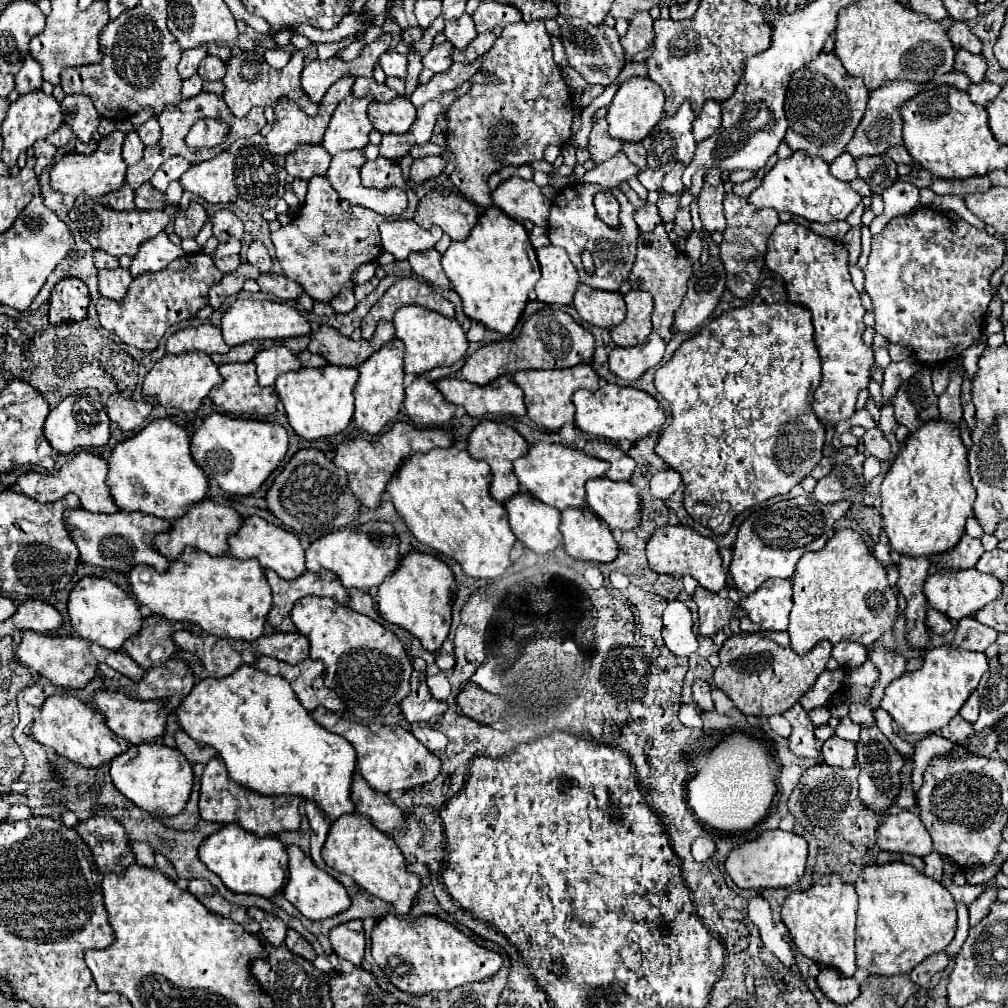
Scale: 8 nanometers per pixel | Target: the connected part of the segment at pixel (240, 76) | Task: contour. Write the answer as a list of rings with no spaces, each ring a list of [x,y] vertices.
[[[293,51],[291,61],[283,69],[273,69],[267,61],[255,63],[255,61],[241,61],[239,57],[231,57],[225,63],[225,69],[227,71],[223,77],[223,85],[225,85],[223,101],[229,105],[231,113],[237,117],[245,115],[255,105],[259,105],[259,107],[273,105],[279,97],[293,99],[309,115],[317,115],[317,111],[319,111],[319,105],[313,105],[313,101],[309,101],[309,97],[305,97],[305,91],[301,89],[301,83],[299,83],[299,77],[303,71],[303,51]]]

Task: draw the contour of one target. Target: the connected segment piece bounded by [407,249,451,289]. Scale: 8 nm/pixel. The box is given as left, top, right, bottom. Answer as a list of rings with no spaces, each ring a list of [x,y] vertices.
[[[427,249],[421,253],[409,253],[409,263],[413,271],[421,277],[425,277],[429,283],[435,283],[443,289],[451,287],[451,281],[445,277],[445,271],[441,267],[441,255],[435,249]]]

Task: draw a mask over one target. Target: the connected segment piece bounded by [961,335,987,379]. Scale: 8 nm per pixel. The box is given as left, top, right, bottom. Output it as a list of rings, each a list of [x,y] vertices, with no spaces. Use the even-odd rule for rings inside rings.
[[[981,335],[981,339],[979,339],[975,345],[971,345],[965,353],[961,353],[963,367],[965,367],[969,379],[973,379],[973,375],[975,375],[975,371],[977,371],[977,359],[979,359],[979,355],[983,353],[985,347],[987,347],[987,337]]]

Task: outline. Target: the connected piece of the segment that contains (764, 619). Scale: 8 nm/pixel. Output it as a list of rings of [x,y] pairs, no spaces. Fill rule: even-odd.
[[[765,581],[757,593],[743,597],[739,607],[747,611],[741,631],[783,631],[791,611],[791,581]]]

